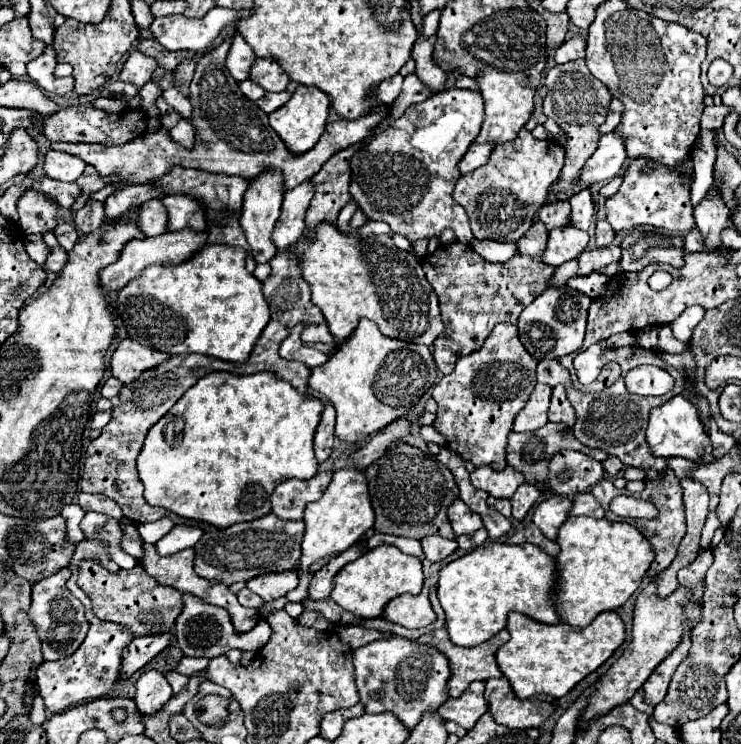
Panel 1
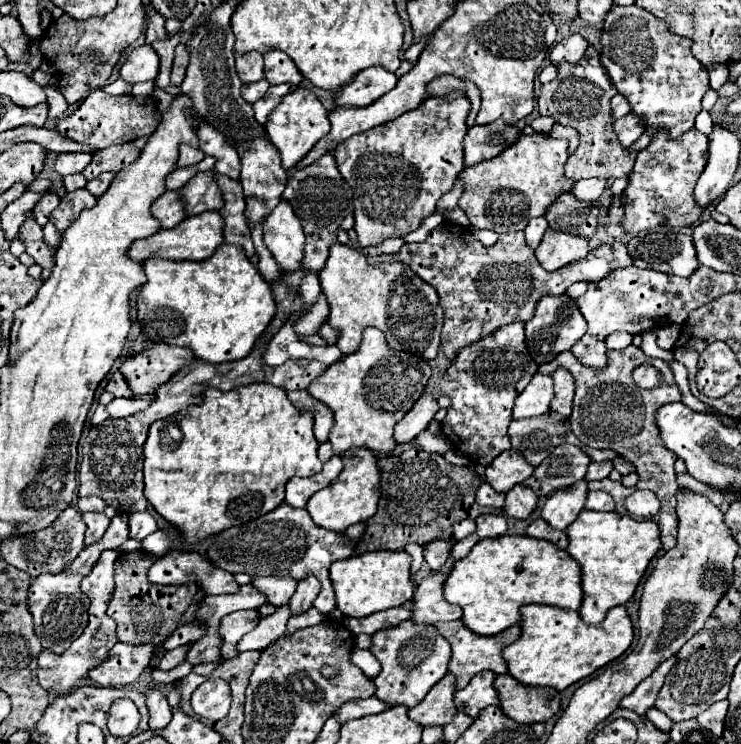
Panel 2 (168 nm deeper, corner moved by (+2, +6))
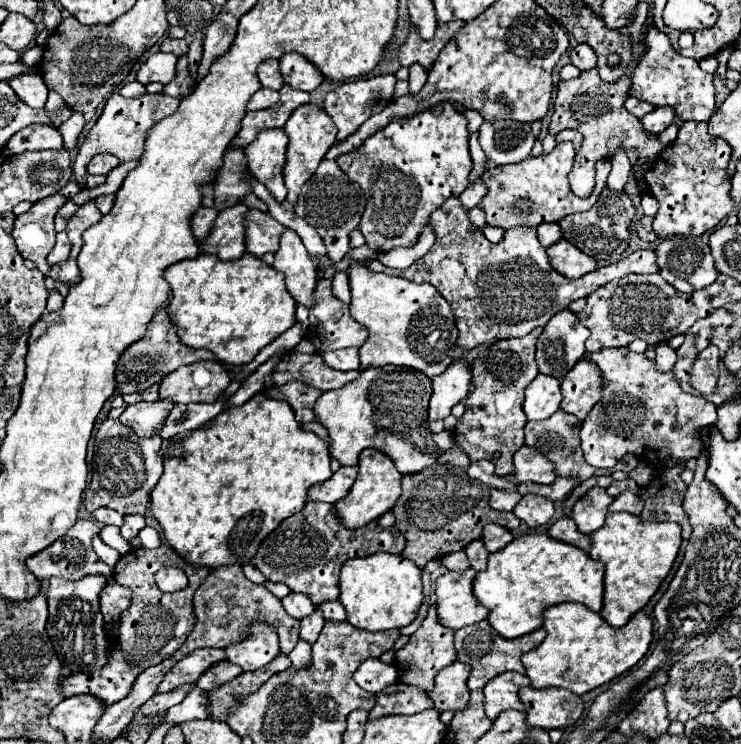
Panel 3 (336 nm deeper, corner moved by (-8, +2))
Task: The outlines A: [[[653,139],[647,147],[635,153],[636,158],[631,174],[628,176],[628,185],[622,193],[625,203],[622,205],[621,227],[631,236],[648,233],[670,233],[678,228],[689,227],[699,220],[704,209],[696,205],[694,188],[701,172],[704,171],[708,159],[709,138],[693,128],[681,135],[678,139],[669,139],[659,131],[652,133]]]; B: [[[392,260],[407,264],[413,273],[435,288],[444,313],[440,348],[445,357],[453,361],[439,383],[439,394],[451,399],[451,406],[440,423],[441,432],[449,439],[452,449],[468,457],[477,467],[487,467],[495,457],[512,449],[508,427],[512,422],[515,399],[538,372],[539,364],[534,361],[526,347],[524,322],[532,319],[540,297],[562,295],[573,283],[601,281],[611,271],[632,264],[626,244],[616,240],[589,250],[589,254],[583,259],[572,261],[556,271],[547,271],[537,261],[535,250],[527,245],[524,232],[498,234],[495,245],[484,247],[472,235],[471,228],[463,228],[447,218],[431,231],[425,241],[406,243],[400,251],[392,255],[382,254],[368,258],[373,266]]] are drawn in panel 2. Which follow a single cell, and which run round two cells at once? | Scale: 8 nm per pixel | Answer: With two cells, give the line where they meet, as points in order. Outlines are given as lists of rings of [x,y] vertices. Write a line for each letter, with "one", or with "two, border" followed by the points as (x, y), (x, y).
A: one
B: two, border (523, 322), (517, 320), (506, 322), (487, 336), (479, 338), (461, 348), (453, 360)

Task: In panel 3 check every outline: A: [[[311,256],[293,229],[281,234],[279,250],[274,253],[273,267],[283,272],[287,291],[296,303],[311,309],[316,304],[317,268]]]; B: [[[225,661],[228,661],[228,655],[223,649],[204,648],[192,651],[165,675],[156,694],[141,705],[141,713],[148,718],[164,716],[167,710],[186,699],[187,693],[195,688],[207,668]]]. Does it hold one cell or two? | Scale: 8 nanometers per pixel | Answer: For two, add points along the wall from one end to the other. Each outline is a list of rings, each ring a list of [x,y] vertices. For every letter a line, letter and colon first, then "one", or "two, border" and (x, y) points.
A: one
B: two, border (195, 684), (186, 683), (170, 691), (156, 694)

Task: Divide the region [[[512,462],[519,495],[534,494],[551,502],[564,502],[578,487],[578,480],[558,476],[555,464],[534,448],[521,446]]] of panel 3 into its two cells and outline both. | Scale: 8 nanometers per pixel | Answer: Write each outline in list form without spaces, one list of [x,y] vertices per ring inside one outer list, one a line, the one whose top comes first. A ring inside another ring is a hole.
[[[521,446],[513,457],[515,484],[536,483],[551,485],[555,482],[557,475],[556,466],[549,461],[541,451],[528,446]]]
[[[557,476],[551,485],[536,484],[532,482],[517,484],[519,495],[540,495],[551,502],[567,500],[567,497],[578,487],[578,480]]]

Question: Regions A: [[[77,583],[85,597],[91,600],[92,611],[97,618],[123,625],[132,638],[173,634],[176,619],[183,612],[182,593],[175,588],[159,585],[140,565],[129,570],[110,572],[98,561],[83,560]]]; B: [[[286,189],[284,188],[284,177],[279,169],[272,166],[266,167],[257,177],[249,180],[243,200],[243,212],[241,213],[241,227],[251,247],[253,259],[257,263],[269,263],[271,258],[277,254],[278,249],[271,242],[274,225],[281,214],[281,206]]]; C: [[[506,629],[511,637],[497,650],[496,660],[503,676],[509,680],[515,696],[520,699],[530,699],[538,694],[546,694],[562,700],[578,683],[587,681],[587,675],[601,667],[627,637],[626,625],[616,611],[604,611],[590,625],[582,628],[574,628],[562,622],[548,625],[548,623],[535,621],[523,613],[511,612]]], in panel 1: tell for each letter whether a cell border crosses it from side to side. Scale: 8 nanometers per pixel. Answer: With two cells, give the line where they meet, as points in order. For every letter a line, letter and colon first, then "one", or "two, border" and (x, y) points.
A: one
B: one
C: one

